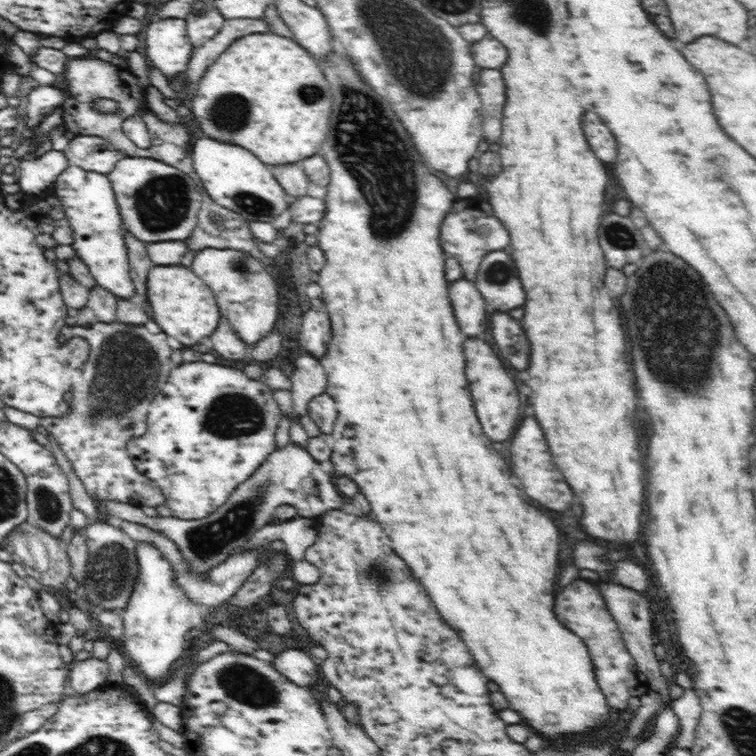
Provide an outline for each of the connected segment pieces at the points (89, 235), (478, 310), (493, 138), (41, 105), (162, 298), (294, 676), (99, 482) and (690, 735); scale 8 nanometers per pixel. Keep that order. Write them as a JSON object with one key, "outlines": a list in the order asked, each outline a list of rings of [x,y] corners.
{"outlines":[[[[69,164],[52,185],[72,229],[72,247],[90,269],[97,285],[114,293],[119,299],[128,300],[135,294],[130,276],[127,248],[124,242],[124,226],[115,192],[105,174],[88,172],[79,166]]],[[[460,278],[449,284],[448,292],[462,333],[467,338],[482,336],[486,330],[486,302],[475,283]]],[[[482,69],[476,74],[476,90],[482,102],[483,136],[488,142],[498,142],[502,134],[502,106],[506,104],[506,85],[499,69]]],[[[40,85],[28,94],[28,115],[26,126],[33,130],[32,140],[42,144],[46,137],[40,132],[39,125],[46,114],[51,114],[61,107],[64,93],[52,85]]],[[[181,264],[176,266],[156,266],[148,273],[146,284],[147,299],[154,314],[156,324],[168,334],[174,336],[185,348],[190,348],[204,336],[210,336],[220,322],[220,308],[214,293],[198,278],[189,267]]],[[[290,648],[278,653],[271,665],[298,686],[316,686],[318,660],[304,648]]],[[[99,321],[91,328],[65,325],[60,334],[60,343],[69,342],[75,337],[86,340],[90,345],[90,355],[72,375],[74,393],[68,414],[52,418],[40,418],[40,425],[44,426],[49,434],[54,436],[60,450],[70,460],[74,472],[82,480],[86,492],[96,503],[98,511],[102,515],[101,520],[107,520],[107,522],[110,514],[103,506],[104,501],[128,503],[137,507],[152,506],[152,508],[165,504],[165,498],[160,488],[137,470],[131,455],[126,452],[126,440],[116,438],[116,434],[122,436],[122,432],[118,432],[118,430],[126,430],[126,428],[132,430],[134,428],[134,422],[132,422],[132,426],[128,426],[128,422],[126,424],[120,422],[118,414],[126,412],[132,406],[136,406],[134,408],[136,412],[138,412],[138,406],[144,410],[144,406],[140,402],[146,400],[146,394],[155,395],[158,392],[156,388],[162,388],[168,374],[174,369],[174,364],[170,360],[172,350],[160,348],[160,346],[166,346],[164,342],[160,342],[160,340],[164,340],[160,336],[164,336],[164,334],[150,334],[144,326],[132,326],[120,322],[106,324]]],[[[684,689],[684,694],[672,702],[672,710],[679,718],[679,731],[675,736],[671,748],[688,748],[694,746],[696,728],[699,726],[702,705],[696,691]]]]}

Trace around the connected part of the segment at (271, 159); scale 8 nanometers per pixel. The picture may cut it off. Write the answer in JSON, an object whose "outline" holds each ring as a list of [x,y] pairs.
{"outline":[[[248,34],[248,36],[244,36],[244,38],[240,38],[240,40],[236,40],[234,44],[230,44],[228,46],[228,50],[212,64],[212,66],[208,66],[206,72],[202,75],[202,78],[198,82],[198,90],[196,90],[193,99],[189,101],[190,111],[195,114],[195,119],[198,120],[198,124],[200,124],[200,128],[210,136],[210,138],[214,138],[214,140],[220,140],[220,142],[230,142],[230,144],[238,144],[238,146],[242,146],[242,148],[246,148],[246,150],[250,150],[252,154],[256,154],[264,164],[288,164],[292,162],[298,162],[298,160],[304,160],[304,158],[308,158],[308,156],[312,156],[312,154],[320,154],[324,158],[324,154],[322,154],[322,149],[320,151],[320,146],[322,146],[322,142],[324,142],[324,138],[326,138],[326,134],[328,134],[328,122],[330,122],[330,112],[332,112],[332,92],[330,92],[330,84],[326,82],[326,78],[324,78],[324,74],[322,74],[322,70],[320,70],[320,66],[316,64],[318,62],[313,56],[310,56],[304,48],[300,48],[294,40],[290,40],[290,38],[284,38],[284,36],[276,36],[276,34]]]}

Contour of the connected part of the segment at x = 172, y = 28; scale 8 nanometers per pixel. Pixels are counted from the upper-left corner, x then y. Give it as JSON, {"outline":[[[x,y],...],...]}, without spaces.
{"outline":[[[182,18],[152,20],[146,28],[146,54],[154,67],[167,78],[178,78],[186,72],[195,46],[186,32]]]}

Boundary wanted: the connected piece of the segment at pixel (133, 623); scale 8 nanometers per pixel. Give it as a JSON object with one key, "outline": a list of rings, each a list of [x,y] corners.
{"outline":[[[138,542],[136,547],[138,576],[128,604],[119,611],[123,620],[124,632],[122,652],[132,660],[137,672],[150,682],[166,678],[172,664],[184,654],[184,636],[190,630],[210,632],[214,640],[228,642],[230,650],[251,654],[260,649],[258,642],[244,636],[236,628],[212,626],[202,617],[200,606],[194,604],[182,591],[175,577],[175,567],[160,554],[149,542]]]}

